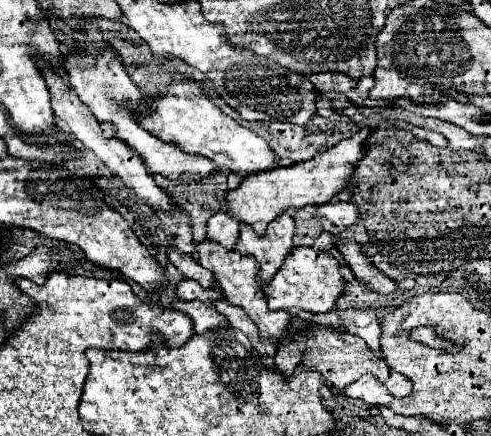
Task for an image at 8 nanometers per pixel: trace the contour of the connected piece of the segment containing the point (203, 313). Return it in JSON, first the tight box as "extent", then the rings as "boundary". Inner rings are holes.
{"extent":[173,299,229,335],"boundary":[[[177,299],[177,301],[173,301],[173,307],[193,319],[195,333],[199,333],[199,335],[205,331],[211,331],[211,329],[219,329],[219,327],[227,329],[229,327],[229,321],[213,305],[203,305],[199,301],[183,303],[181,299]]]}

